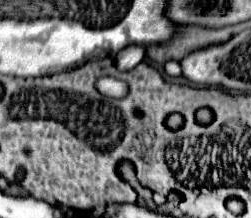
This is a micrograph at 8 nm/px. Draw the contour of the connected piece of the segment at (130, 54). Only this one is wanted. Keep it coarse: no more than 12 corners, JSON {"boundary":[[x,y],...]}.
{"boundary":[[131,44],[119,50],[115,66],[133,70],[145,58],[145,48]]}

